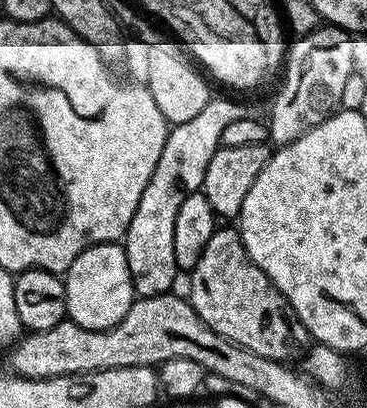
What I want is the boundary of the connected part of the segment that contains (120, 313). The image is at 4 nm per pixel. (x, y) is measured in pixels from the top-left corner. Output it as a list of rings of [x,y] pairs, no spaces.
[[[103,243],[86,249],[70,265],[63,279],[68,319],[91,331],[117,325],[135,299],[126,249],[120,243]]]

